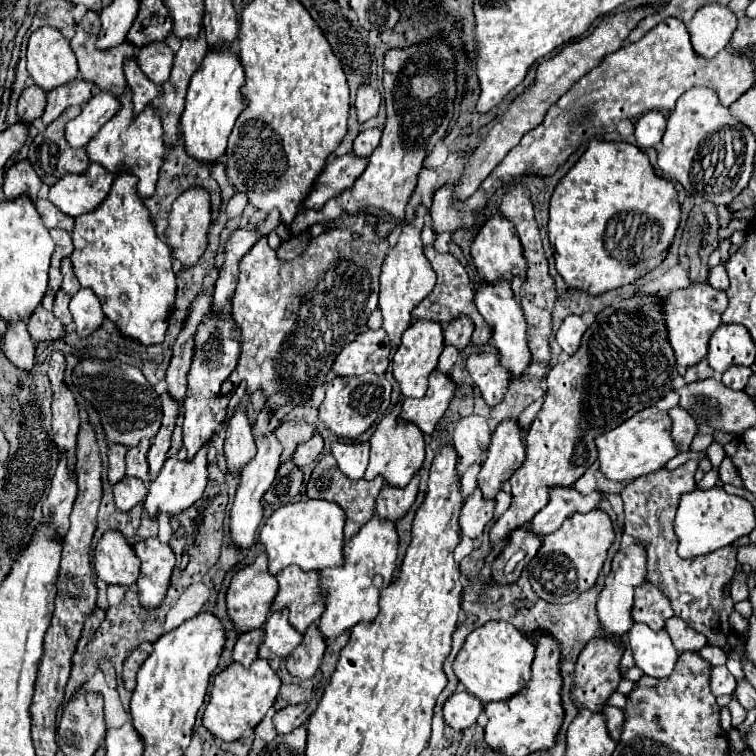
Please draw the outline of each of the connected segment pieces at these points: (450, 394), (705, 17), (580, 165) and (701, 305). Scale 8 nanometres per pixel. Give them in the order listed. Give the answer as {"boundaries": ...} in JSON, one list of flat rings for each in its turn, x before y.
{"boundaries":[[[435,370,429,376,429,390,425,398,403,400,401,418,417,424,423,434,431,434,455,398,455,390,457,384,447,374]],[[707,4,699,8,689,24,693,50,703,58,713,58,721,52,737,28,735,14,719,4]],[[591,140,577,164,557,184,551,196,549,214,549,242,555,250,557,272,567,286,597,296,635,282,663,262,679,226,681,206,677,202,675,186,655,174,647,154,637,146,627,142]],[[691,284,685,290,673,290,665,296,665,320,669,330,669,342,675,350,677,364,681,368,695,366,707,356,707,344,717,326,721,324,721,314,727,308,727,296,723,290,715,290,709,284]]]}

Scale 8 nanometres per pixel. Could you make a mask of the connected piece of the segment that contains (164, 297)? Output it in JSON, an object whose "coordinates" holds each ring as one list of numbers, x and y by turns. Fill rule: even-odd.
{"coordinates":[[129,172,115,176,107,198,95,210,75,218,71,236,75,246,71,254,73,272,83,286,69,304,77,334,87,338,107,316,125,336,131,336,145,346,161,344,175,302,173,256,171,248,167,248,155,232,151,214,137,194,135,176]]}

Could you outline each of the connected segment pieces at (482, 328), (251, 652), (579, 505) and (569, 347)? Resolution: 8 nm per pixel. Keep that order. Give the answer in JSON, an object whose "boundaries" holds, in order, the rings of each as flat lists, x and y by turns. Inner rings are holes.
{"boundaries":[[[425,248,425,256,427,260,431,262,435,274,437,274,437,284,433,288,433,292,413,310,413,318,429,318,429,320,439,320,439,322,447,322,455,316,471,316,471,320,475,322,475,332,473,332,473,338,471,342,475,346,481,346,481,344,487,344,489,338,491,338,491,328,485,324,485,320,477,314,477,308,475,308,475,292,471,288,471,282,469,282,469,276,463,268,463,264,451,256,451,254,439,254,435,248]],[[255,628,247,634,243,632,233,648,233,660,241,662,243,666,251,666,251,662,257,658,261,642,263,642,263,628]],[[553,488,549,504,527,524,527,528,537,536,551,534,563,524,569,514,589,512,591,508,597,508,599,498,599,492,583,496,575,488]],[[567,316,555,336,557,336,557,342,561,344,561,348,565,352,575,354,579,350,579,344,581,344,585,330,587,330,587,326,583,324,581,316]]]}

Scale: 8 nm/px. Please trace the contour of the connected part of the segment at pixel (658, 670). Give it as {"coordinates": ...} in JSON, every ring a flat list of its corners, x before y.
{"coordinates":[[633,624,627,634,635,664,653,678,667,678,679,658,677,648,665,630,651,630,647,624]]}

